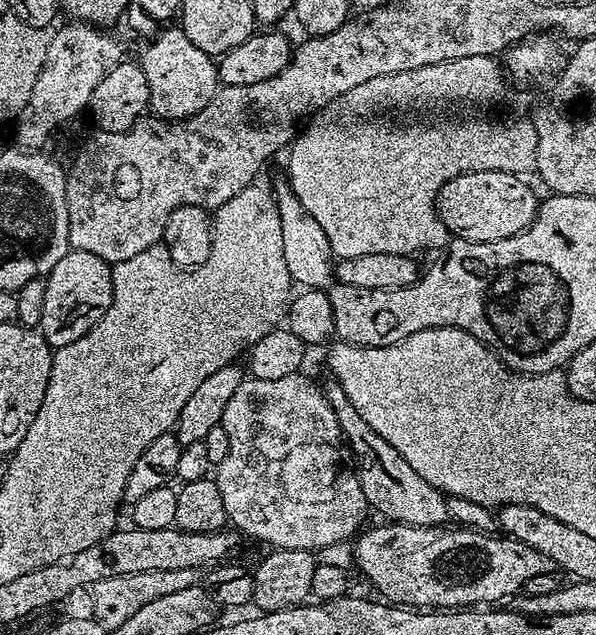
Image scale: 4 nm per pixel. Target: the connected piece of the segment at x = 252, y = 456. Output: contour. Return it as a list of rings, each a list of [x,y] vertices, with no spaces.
[[[303,373],[282,376],[282,380],[258,380],[248,376],[242,384],[238,384],[238,392],[230,396],[230,404],[226,404],[226,412],[220,421],[220,425],[226,428],[226,436],[230,436],[230,452],[226,452],[226,460],[222,460],[215,467],[214,480],[218,484],[218,492],[222,492],[222,504],[226,504],[229,523],[239,530],[241,535],[248,537],[249,534],[250,537],[265,542],[268,548],[319,552],[327,546],[347,543],[365,525],[364,517],[370,514],[370,507],[366,496],[362,496],[362,484],[358,480],[356,464],[352,460],[352,448],[344,440],[338,416],[334,416],[334,408],[330,408],[323,389],[304,377]]]

